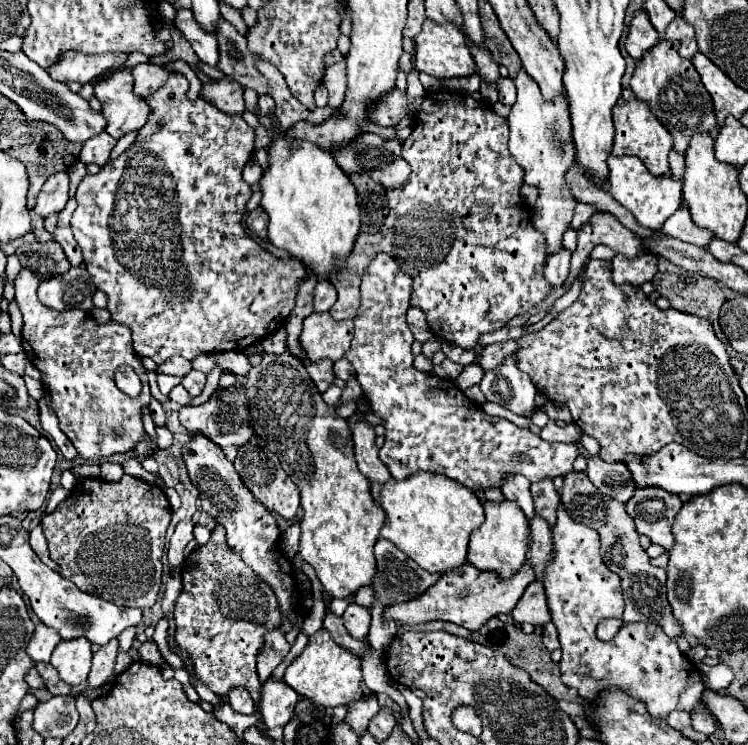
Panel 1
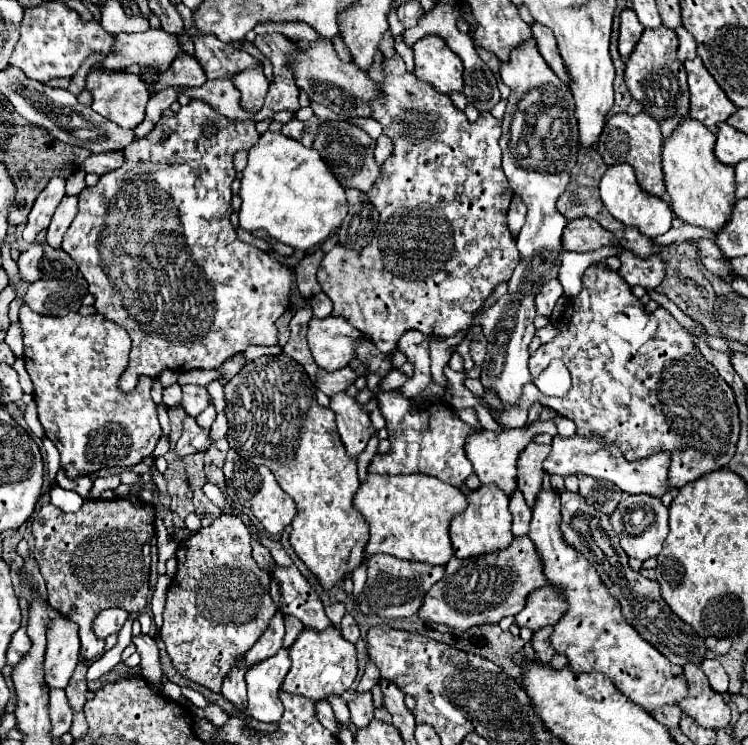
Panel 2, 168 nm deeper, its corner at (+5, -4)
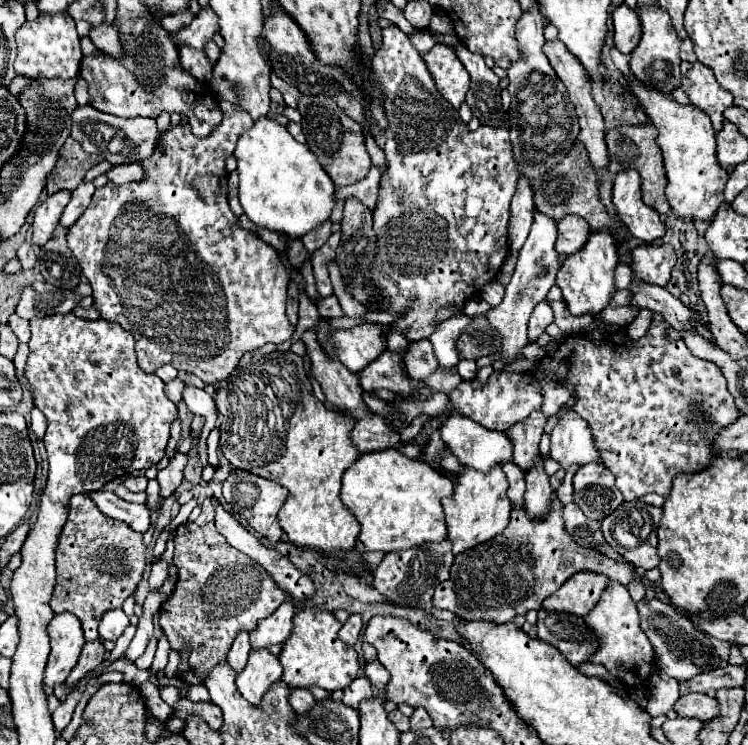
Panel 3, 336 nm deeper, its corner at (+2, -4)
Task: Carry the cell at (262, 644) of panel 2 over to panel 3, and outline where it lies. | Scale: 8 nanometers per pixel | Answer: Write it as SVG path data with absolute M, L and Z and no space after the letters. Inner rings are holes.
M284 602L274 614L270 614L266 620L258 622L258 628L250 632L250 644L254 650L268 648L272 644L282 644L292 632L292 616L294 616L294 604Z

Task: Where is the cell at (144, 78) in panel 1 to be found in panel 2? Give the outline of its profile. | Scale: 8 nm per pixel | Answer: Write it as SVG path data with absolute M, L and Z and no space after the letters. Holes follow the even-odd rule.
M181 52L171 62L171 68L163 76L159 76L159 80L153 86L159 92L171 86L203 86L205 82L207 82L207 76L201 64L195 60L195 56Z

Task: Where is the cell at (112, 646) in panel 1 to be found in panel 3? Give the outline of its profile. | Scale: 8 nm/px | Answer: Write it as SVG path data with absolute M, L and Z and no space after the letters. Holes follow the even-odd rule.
M86 494L72 496L68 508L70 508L68 520L62 526L62 532L58 536L56 586L54 586L54 594L52 594L50 602L52 602L52 610L56 614L68 610L74 616L78 616L78 620L82 622L86 642L92 642L92 640L100 640L96 630L98 630L98 624L102 620L102 614L106 610L122 608L124 600L136 592L136 588L142 580L142 572L146 568L146 544L142 542L142 536L144 536L142 532L132 530L122 520L114 520L114 518L102 514Z

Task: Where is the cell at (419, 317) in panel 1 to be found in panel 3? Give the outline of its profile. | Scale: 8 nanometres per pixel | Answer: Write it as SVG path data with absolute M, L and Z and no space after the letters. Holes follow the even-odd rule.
M428 340L410 342L406 356L404 356L404 362L406 362L406 372L416 380L428 378L430 372L434 372L438 368L432 344Z

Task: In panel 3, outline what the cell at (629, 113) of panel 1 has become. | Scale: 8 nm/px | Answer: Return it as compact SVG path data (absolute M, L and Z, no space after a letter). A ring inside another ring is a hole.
M620 124L618 128L606 132L606 146L608 146L608 174L614 174L614 170L622 168L636 168L642 176L642 198L648 206L656 208L660 214L666 214L670 210L670 204L666 200L664 188L666 188L666 174L662 164L662 154L656 144L656 126L654 124Z

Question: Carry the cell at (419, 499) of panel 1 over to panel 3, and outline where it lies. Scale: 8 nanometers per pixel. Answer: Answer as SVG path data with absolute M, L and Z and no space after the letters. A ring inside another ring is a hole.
M396 448L362 454L342 476L342 502L362 526L360 542L366 550L402 552L424 542L446 540L442 498L454 496L454 482L430 464L410 460Z

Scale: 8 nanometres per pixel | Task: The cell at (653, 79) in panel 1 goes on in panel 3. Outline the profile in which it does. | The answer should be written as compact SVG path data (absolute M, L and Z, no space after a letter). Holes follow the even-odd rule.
M658 6L654 8L646 8L646 12L638 12L640 22L642 22L642 40L640 44L634 48L632 52L632 60L630 60L630 68L634 72L634 76L638 80L642 80L642 84L646 88L652 90L660 90L662 94L672 94L676 88L680 88L682 82L682 74L680 74L680 38L674 32L672 20L666 12L662 12Z

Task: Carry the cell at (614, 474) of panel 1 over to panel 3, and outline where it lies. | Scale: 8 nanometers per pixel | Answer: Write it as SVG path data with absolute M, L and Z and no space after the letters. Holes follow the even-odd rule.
M586 464L574 474L574 502L580 504L582 512L592 520L604 520L622 504L622 492L614 484L614 474L602 464Z

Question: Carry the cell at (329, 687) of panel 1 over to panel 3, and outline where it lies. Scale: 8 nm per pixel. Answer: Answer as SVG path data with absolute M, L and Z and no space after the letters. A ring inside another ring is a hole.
M304 608L294 614L294 628L290 638L284 642L280 662L284 666L282 680L290 688L310 688L320 686L328 692L344 690L352 684L352 680L358 674L358 654L352 646L342 644L338 638L338 630L342 624L332 616L332 612L326 610L314 610Z

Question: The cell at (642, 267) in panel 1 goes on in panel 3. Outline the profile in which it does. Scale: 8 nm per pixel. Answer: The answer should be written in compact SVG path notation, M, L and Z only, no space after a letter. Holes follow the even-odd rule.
M644 244L632 250L632 272L646 284L666 286L674 264L676 254L670 244Z

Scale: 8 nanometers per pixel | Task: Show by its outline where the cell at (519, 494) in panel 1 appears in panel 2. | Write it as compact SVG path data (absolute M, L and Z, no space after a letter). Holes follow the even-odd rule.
M547 420L547 422L533 422L525 428L513 428L513 430L503 430L503 432L491 432L491 430L483 430L483 428L477 428L471 436L467 436L467 446L465 446L465 452L467 452L467 458L471 460L473 464L473 470L475 474L479 476L479 480L483 484L497 484L507 496L511 496L517 488L515 484L515 476L517 476L517 458L519 454L523 452L523 448L537 436L537 434L551 434L555 436L557 434L557 428L553 424L553 420Z

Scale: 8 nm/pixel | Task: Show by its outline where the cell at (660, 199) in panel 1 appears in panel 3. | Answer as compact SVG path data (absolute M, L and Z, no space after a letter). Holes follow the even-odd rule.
M624 170L616 174L612 182L612 202L616 206L616 216L632 236L652 244L666 234L662 216L642 200L638 170Z

